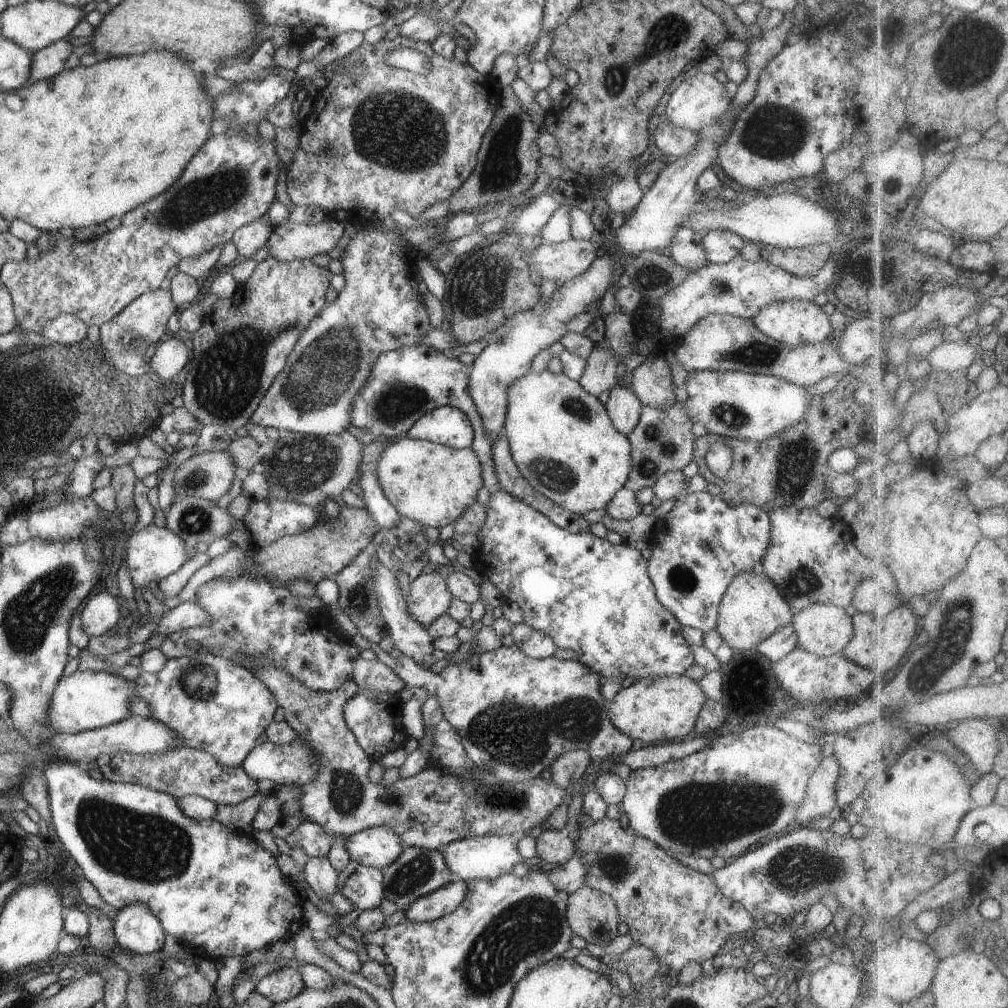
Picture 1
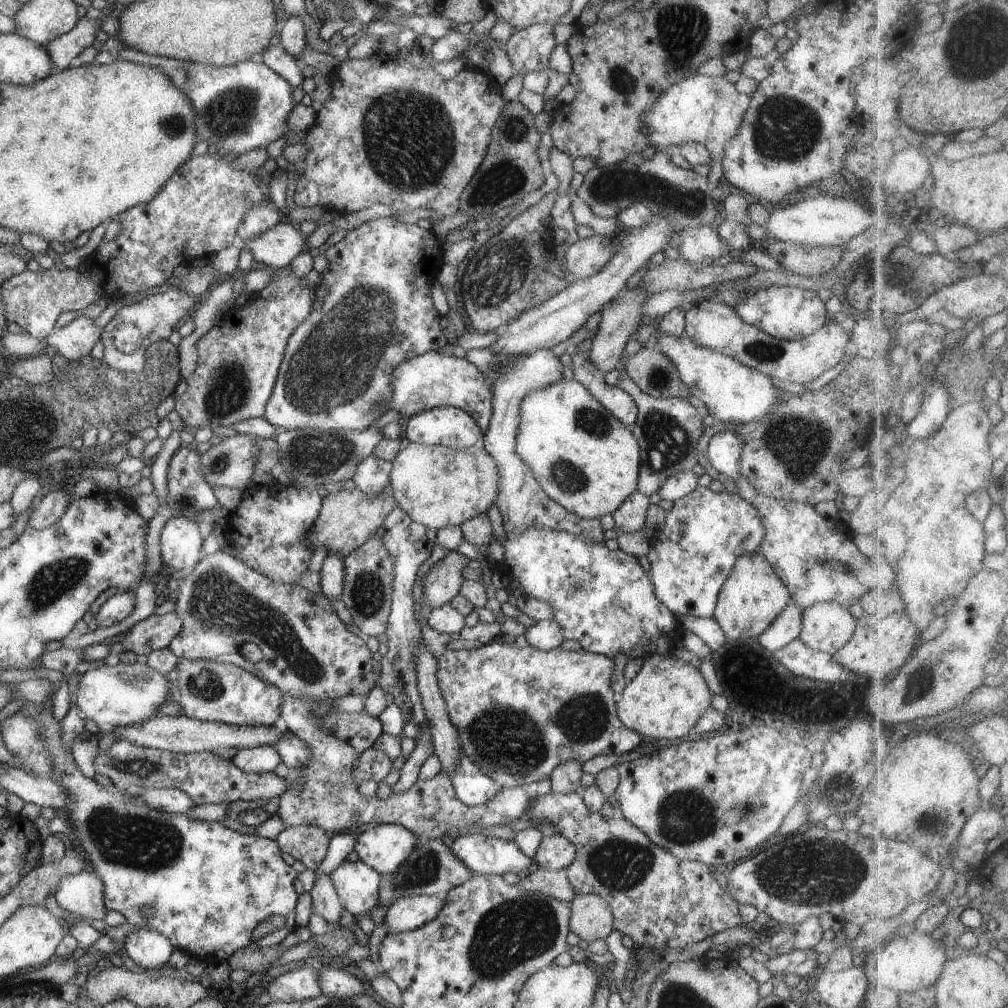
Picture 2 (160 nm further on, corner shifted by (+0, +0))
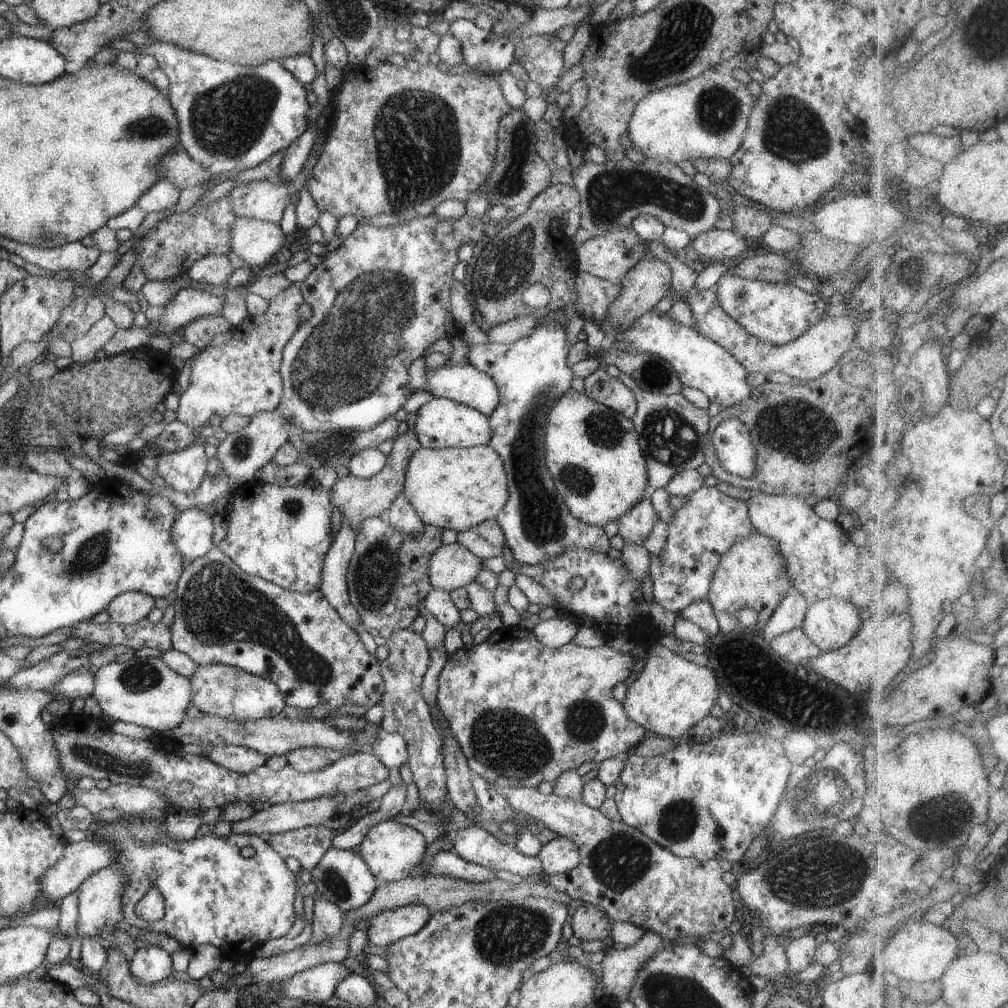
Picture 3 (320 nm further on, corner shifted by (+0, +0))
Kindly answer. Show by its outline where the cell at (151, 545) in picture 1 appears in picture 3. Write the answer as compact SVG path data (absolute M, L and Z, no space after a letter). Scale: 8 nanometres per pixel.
M199 507L180 512L172 524L172 542L182 558L194 562L205 556L211 549L214 534L213 516Z

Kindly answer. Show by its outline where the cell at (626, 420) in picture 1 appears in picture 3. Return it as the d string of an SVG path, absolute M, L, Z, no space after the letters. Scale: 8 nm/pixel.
M599 367L596 372L584 379L585 394L594 402L632 419L636 414L637 403L634 394L619 380Z

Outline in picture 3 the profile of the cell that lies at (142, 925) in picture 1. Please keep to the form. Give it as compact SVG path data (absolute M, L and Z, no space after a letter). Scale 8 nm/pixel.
M141 944L129 963L132 976L142 982L151 984L167 979L172 974L171 955L149 944Z

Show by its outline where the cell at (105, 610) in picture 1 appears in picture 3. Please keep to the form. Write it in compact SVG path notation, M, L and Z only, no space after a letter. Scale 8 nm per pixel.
M126 592L114 598L106 612L110 616L109 622L120 625L132 625L147 618L154 610L154 598L140 592Z

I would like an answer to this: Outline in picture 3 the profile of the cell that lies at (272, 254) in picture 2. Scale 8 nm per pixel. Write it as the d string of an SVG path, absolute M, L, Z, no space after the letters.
M236 217L230 236L230 251L250 268L267 265L286 242L279 224L254 218Z

